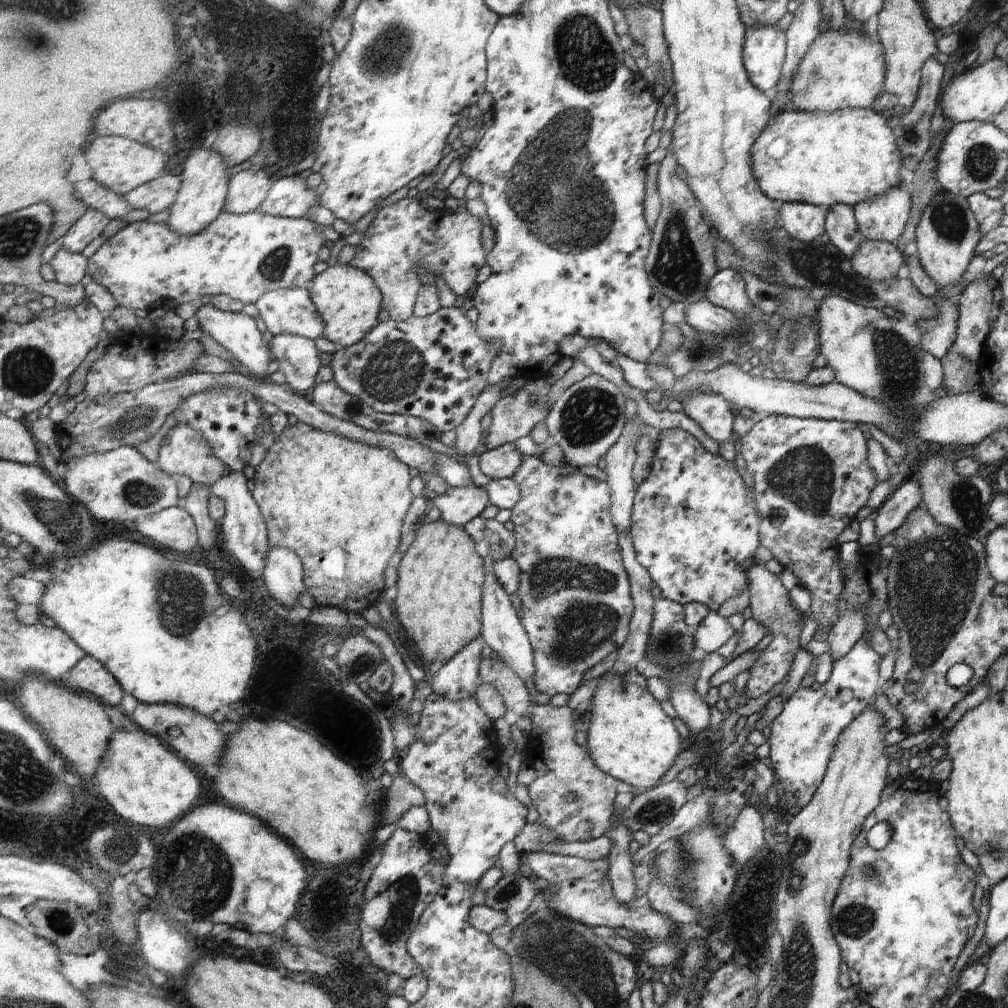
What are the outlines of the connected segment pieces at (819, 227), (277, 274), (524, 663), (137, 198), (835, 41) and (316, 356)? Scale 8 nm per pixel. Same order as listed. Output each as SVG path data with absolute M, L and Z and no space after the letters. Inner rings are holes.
M788 202L780 208L780 226L796 240L812 242L825 232L825 208L810 203Z
M225 211L220 214L216 220L214 220L214 224L212 224L206 232L196 234L196 236L182 236L182 234L178 234L178 232L170 226L168 221L166 223L151 222L147 219L130 223L118 234L114 235L111 239L108 239L101 248L89 258L89 274L92 276L94 281L98 282L98 284L102 284L102 286L105 286L108 290L112 291L112 294L120 300L120 307L126 307L132 310L140 310L140 308L144 308L144 310L149 310L153 314L157 314L155 313L155 310L152 310L154 302L160 302L160 300L164 300L166 296L179 303L200 303L202 300L210 296L226 294L226 296L232 296L232 298L236 298L236 300L242 300L244 304L250 304L257 303L261 300L264 294L268 294L268 292L278 289L310 289L313 280L322 269L320 264L320 250L322 250L322 247L326 246L326 241L326 236L324 232L322 232L320 224L317 224L312 220L281 217L278 215L266 214L262 211L251 212L243 215L232 214Z
M491 554L485 557L485 568L487 569L486 584L484 584L484 633L486 644L497 651L501 658L506 660L506 664L516 670L522 678L531 685L536 683L536 661L535 648L532 644L529 631L526 630L523 618L518 616L512 595L494 574L495 559Z
M164 173L154 182L140 186L138 190L125 195L127 202L132 202L136 210L148 210L151 214L160 214L172 209L176 204L184 176Z
M834 30L818 34L816 40L808 46L806 56L802 56L800 66L796 68L796 74L792 78L790 86L790 99L793 108L802 112L834 112L844 108L866 109L871 108L874 100L884 90L886 78L886 60L884 50L879 40L874 40L867 32L858 30Z
M280 334L270 341L274 360L280 362L278 377L301 395L316 388L323 364L315 340L298 334Z

